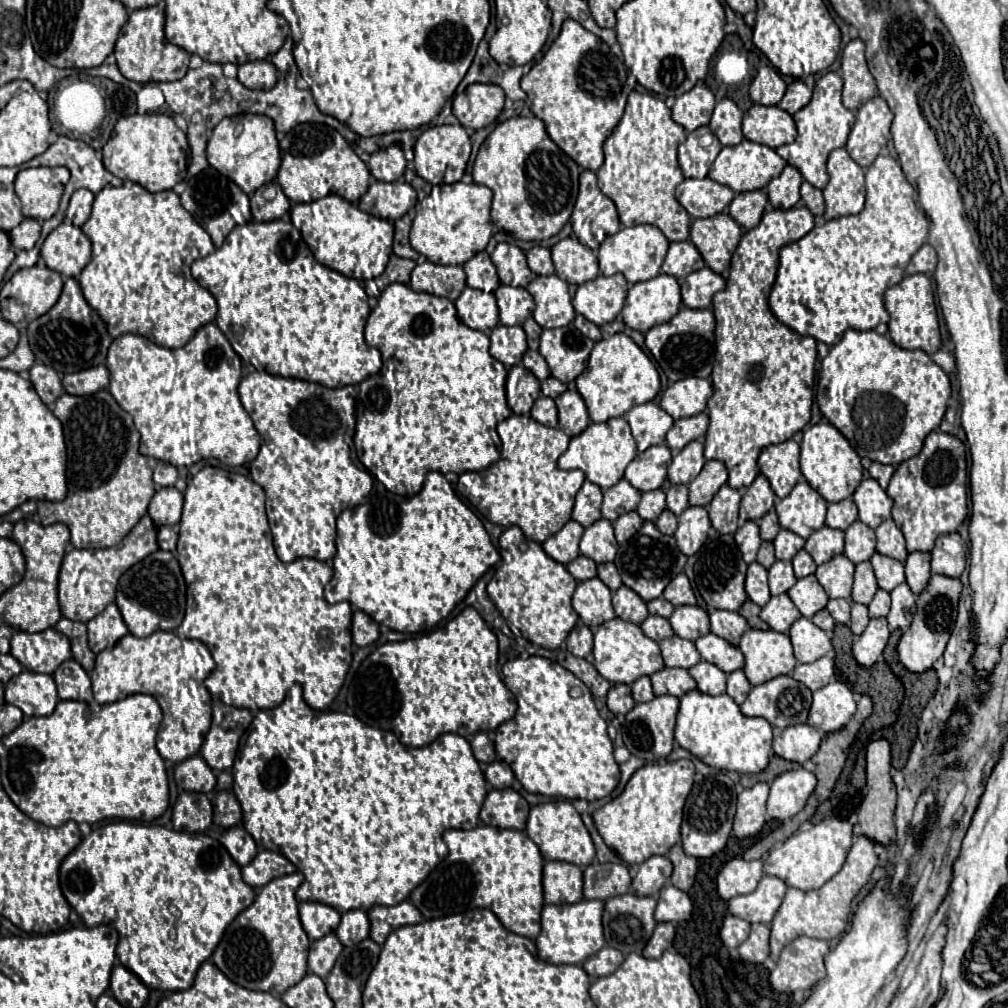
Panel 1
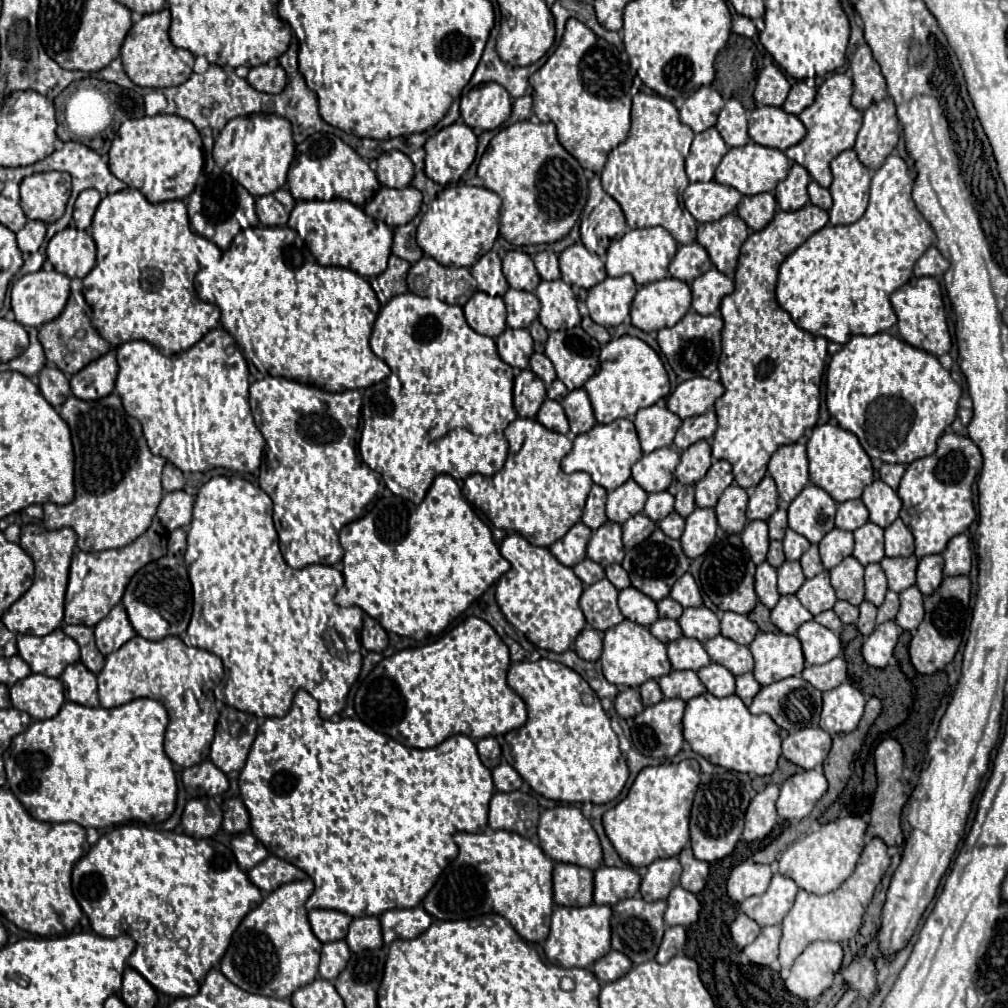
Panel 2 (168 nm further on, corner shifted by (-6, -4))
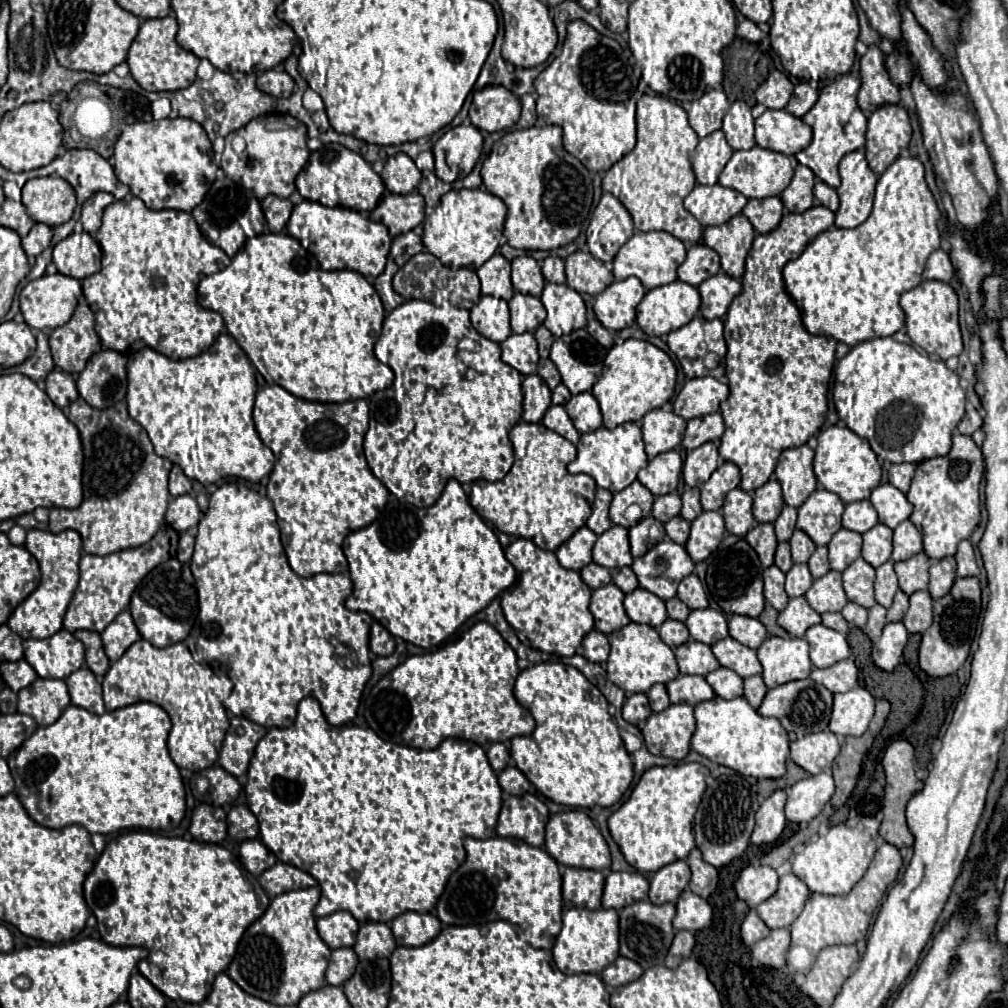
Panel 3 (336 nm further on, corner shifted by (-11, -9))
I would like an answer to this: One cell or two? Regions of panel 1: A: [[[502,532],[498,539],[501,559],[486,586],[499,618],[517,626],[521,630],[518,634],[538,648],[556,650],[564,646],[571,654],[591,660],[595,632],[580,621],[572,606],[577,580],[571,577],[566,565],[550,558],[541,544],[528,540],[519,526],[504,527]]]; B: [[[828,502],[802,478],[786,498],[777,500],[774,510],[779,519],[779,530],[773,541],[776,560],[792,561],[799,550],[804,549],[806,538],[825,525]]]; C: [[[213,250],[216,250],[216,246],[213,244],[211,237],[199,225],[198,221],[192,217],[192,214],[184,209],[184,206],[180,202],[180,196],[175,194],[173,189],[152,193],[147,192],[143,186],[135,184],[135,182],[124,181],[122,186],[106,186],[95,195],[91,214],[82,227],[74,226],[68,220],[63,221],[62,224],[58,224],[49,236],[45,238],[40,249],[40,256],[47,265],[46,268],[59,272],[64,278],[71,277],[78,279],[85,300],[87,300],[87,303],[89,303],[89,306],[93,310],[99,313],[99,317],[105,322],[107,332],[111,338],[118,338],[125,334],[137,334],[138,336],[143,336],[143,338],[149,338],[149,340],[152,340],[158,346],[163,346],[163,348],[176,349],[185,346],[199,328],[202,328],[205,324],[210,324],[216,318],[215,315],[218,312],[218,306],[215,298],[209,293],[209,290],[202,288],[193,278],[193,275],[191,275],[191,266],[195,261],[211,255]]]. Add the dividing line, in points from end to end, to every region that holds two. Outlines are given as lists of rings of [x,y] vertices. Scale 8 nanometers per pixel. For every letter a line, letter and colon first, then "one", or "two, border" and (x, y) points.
A: two, border (579, 621), (568, 633), (564, 646)
B: two, border (781, 528), (790, 529), (805, 539)
C: two, border (82, 227), (81, 230), (91, 245), (91, 256), (82, 268), (78, 278)

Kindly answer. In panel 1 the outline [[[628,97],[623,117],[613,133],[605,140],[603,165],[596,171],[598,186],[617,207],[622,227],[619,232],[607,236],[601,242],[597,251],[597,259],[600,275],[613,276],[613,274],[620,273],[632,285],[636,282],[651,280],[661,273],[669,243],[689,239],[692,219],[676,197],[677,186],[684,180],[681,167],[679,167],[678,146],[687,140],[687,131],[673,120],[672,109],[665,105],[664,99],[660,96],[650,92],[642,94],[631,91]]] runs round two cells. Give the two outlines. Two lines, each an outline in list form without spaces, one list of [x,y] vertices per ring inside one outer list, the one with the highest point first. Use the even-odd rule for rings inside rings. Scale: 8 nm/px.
[[[631,91],[628,97],[623,117],[603,145],[603,165],[596,171],[598,186],[617,207],[622,227],[652,224],[665,234],[669,243],[688,240],[692,219],[676,197],[677,186],[684,180],[679,167],[678,146],[687,140],[687,131],[673,120],[672,109],[665,105],[664,99],[660,96],[650,92],[642,94]]]
[[[638,224],[631,227],[621,227],[619,232],[607,236],[599,245],[597,259],[600,275],[613,276],[613,274],[620,273],[625,276],[630,285],[651,280],[661,273],[668,248],[669,240],[657,226]]]

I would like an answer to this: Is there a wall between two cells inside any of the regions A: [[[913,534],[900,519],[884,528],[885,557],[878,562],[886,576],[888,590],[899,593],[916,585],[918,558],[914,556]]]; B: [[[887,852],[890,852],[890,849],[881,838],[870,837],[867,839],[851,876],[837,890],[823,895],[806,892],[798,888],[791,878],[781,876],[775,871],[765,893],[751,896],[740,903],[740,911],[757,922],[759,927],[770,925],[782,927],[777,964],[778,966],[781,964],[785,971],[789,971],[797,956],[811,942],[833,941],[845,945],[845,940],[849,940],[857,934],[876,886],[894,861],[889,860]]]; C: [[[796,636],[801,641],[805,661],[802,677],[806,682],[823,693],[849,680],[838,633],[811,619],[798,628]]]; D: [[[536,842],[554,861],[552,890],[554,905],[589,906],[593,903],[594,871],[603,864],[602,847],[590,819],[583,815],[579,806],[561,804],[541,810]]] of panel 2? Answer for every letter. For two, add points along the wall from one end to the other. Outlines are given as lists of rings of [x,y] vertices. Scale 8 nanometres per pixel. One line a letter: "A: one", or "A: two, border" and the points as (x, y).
A: two, border (913, 555), (899, 557), (885, 557)
B: two, border (800, 889), (790, 907), (780, 924)
C: two, border (840, 656), (836, 655), (824, 663), (805, 664)
D: two, border (554, 863), (574, 863), (582, 867), (588, 867), (593, 871)

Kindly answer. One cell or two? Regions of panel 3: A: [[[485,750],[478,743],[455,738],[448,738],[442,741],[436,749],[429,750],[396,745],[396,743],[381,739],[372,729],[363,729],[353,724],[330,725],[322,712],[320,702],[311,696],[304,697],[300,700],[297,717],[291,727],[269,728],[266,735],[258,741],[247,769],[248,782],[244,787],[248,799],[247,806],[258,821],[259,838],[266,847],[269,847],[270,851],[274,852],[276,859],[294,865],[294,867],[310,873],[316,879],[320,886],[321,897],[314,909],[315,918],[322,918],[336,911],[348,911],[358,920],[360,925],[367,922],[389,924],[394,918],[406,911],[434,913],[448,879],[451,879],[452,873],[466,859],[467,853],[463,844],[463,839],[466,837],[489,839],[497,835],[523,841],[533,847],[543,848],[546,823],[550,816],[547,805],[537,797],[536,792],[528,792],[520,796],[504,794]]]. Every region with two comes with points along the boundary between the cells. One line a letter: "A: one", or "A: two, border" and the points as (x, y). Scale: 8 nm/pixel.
A: two, border (504, 794), (500, 802), (500, 810), (495, 824), (494, 832), (496, 834)

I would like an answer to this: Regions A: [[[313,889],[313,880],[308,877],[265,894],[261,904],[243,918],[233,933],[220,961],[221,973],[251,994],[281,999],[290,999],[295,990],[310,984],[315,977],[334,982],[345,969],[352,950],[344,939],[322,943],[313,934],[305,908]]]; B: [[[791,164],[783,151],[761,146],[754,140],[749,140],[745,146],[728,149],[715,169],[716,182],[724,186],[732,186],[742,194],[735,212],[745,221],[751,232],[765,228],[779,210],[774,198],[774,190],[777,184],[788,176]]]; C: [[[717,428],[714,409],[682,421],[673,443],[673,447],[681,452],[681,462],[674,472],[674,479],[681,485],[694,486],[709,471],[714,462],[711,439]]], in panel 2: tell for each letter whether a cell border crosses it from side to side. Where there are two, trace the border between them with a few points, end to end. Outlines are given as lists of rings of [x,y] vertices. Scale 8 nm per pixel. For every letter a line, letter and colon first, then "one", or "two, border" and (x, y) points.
A: two, border (323, 943), (317, 967), (318, 976)
B: two, border (773, 193), (764, 191), (742, 195)
C: two, border (710, 440), (705, 438), (695, 441), (681, 452)

